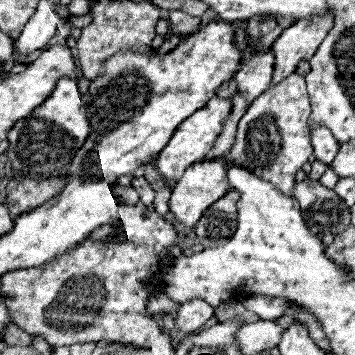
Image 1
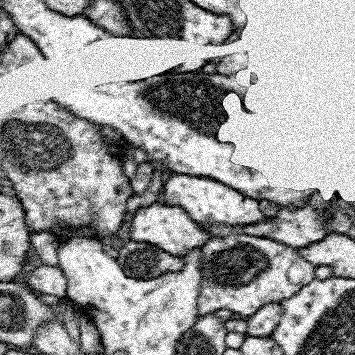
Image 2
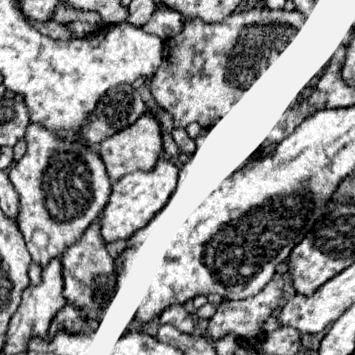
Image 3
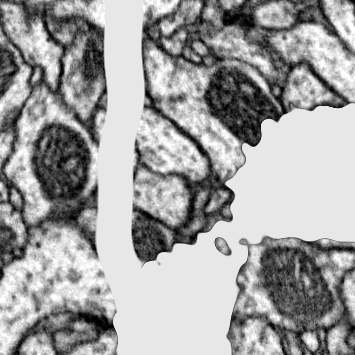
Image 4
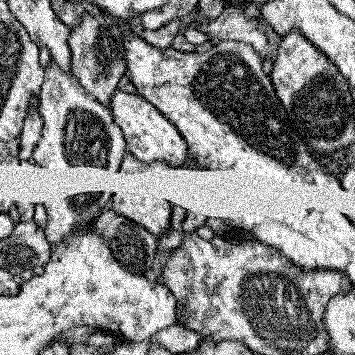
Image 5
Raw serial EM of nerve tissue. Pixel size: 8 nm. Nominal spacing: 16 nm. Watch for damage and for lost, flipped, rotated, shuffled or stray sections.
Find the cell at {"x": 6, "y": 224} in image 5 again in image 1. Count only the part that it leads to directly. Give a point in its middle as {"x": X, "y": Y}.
{"x": 350, "y": 190}

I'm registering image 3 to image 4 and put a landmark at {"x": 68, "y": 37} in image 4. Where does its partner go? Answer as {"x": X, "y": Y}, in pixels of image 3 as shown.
{"x": 69, "y": 316}

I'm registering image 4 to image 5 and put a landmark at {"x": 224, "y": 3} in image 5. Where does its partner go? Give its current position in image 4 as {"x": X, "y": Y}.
{"x": 225, "y": 20}

